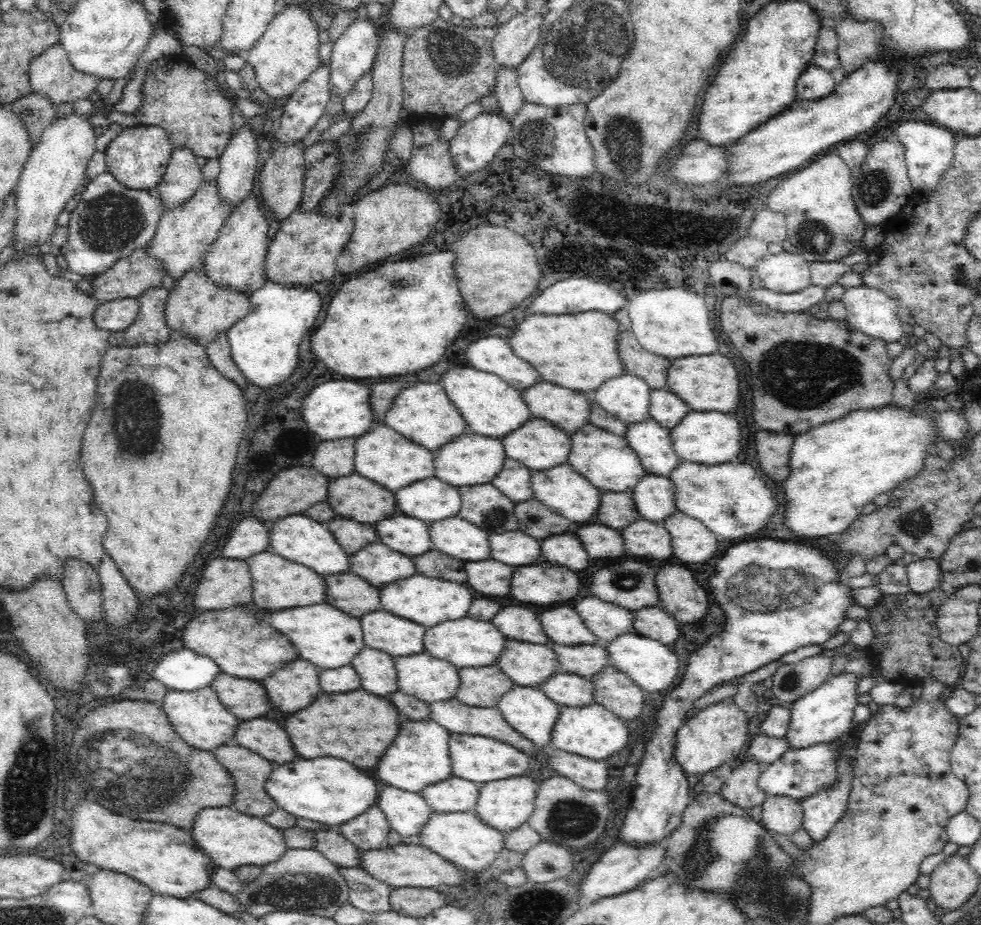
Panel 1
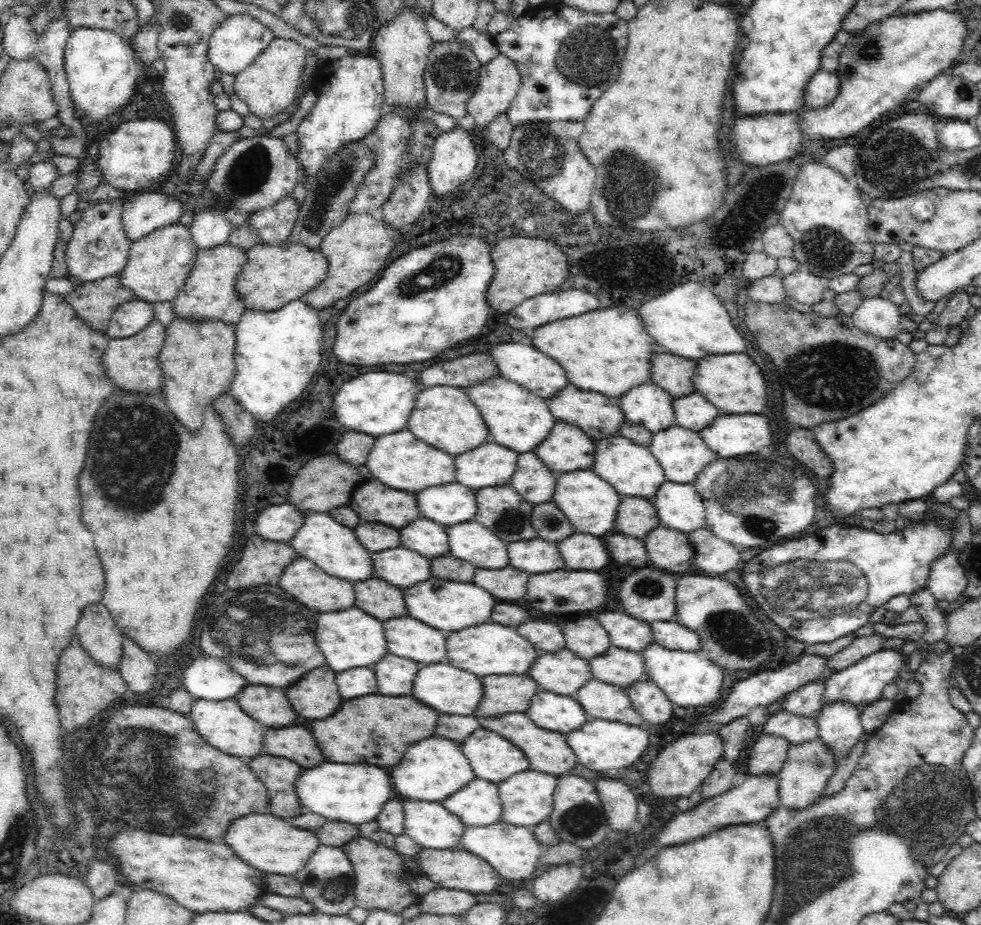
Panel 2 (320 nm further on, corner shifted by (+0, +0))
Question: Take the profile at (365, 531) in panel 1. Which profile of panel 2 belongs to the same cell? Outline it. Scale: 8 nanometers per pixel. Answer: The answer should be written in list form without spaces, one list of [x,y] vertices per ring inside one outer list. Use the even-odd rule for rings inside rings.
[[[361,522],[353,531],[356,532],[360,544],[370,552],[382,552],[386,548],[400,547],[400,532],[394,528],[386,528],[384,524]]]

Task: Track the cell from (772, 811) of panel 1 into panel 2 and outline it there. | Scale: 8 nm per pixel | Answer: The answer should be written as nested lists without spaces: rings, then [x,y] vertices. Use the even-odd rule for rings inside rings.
[[[820,738],[803,744],[792,745],[787,753],[787,760],[782,766],[780,776],[780,802],[782,806],[798,810],[816,802],[826,789],[828,781],[834,775],[838,766],[838,759],[834,757],[832,749],[824,745]]]

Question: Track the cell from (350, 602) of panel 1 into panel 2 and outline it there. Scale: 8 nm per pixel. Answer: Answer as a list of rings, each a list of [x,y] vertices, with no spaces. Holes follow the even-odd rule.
[[[376,576],[353,583],[355,606],[380,621],[408,615],[403,589]]]

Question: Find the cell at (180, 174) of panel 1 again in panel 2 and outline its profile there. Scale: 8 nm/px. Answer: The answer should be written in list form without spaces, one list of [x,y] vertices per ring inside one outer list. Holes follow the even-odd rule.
[[[154,190],[124,200],[121,221],[132,244],[159,228],[178,223],[181,214],[182,204],[178,197]]]

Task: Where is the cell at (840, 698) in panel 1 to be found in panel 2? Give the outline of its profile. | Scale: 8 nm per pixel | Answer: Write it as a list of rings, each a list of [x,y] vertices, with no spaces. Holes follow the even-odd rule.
[[[882,649],[874,654],[862,657],[862,660],[851,664],[848,668],[843,668],[827,678],[826,688],[823,698],[824,706],[843,700],[846,703],[854,703],[860,706],[869,705],[873,701],[881,698],[884,686],[894,683],[894,678],[899,676],[899,672],[906,668],[908,655],[897,650]]]

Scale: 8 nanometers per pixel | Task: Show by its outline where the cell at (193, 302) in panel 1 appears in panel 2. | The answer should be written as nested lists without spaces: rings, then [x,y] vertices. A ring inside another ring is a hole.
[[[175,317],[165,330],[165,343],[159,361],[161,362],[162,398],[180,424],[186,424],[190,430],[203,425],[203,413],[208,406],[223,393],[228,393],[234,380],[237,366],[234,360],[236,343],[234,325],[225,321],[190,321],[188,318]]]

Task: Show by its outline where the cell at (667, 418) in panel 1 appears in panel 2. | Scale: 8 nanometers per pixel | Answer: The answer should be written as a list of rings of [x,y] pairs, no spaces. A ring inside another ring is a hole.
[[[698,392],[690,396],[677,397],[674,400],[675,423],[694,432],[699,433],[716,417],[721,416],[718,408]]]

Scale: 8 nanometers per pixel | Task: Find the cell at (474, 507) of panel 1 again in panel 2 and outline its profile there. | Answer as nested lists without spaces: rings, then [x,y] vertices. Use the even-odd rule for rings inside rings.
[[[510,484],[477,489],[475,493],[477,513],[474,520],[490,529],[490,532],[493,532],[504,544],[536,538],[536,531],[532,524],[533,504],[523,499]]]

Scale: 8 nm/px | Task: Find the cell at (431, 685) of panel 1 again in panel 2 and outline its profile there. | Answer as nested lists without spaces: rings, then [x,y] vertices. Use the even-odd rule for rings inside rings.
[[[439,662],[423,666],[413,680],[414,698],[432,706],[440,715],[470,716],[483,699],[483,684],[480,677],[471,672],[456,668],[449,662]]]

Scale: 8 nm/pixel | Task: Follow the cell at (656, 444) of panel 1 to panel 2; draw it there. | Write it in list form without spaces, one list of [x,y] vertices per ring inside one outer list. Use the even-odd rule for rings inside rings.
[[[678,425],[654,433],[648,447],[655,459],[662,465],[667,480],[678,484],[693,483],[706,465],[712,464],[719,458],[706,446],[699,433]]]

